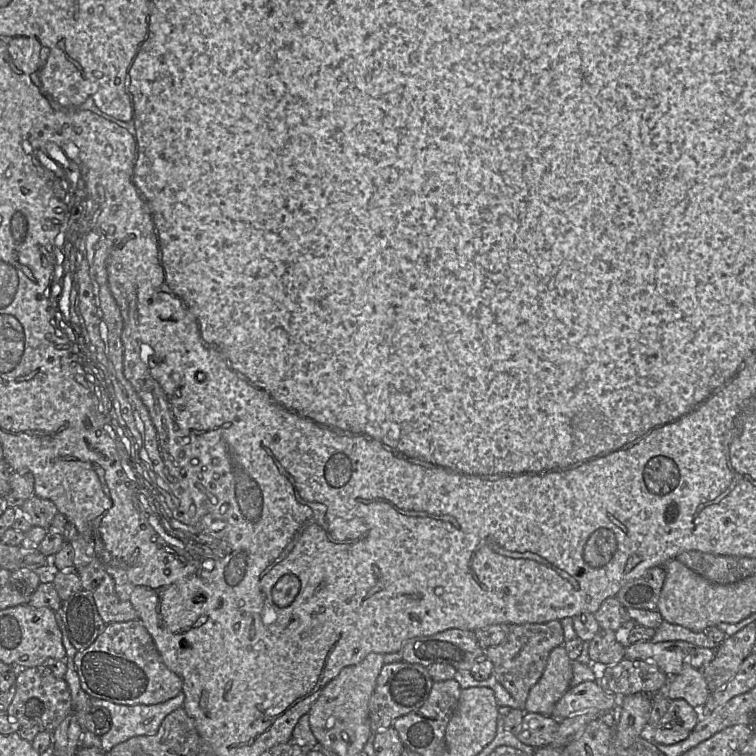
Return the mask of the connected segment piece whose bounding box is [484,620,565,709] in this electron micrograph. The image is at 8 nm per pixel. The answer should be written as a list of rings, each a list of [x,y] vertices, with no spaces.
[[[559,620],[546,623],[526,623],[509,625],[506,639],[484,650],[484,656],[493,663],[493,675],[518,702],[519,708],[524,708],[530,689],[541,678],[550,652],[565,643],[564,631]]]

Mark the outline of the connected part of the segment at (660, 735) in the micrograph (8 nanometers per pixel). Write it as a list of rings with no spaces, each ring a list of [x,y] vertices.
[[[684,699],[672,700],[659,723],[649,728],[649,737],[655,744],[676,744],[689,736],[700,717],[700,709],[693,708]]]

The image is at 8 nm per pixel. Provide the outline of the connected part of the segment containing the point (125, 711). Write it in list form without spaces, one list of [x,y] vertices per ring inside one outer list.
[[[185,694],[154,705],[122,705],[91,697],[91,705],[107,709],[111,716],[111,728],[101,736],[102,750],[109,753],[116,745],[134,737],[154,735],[162,721],[174,710],[183,707]]]

